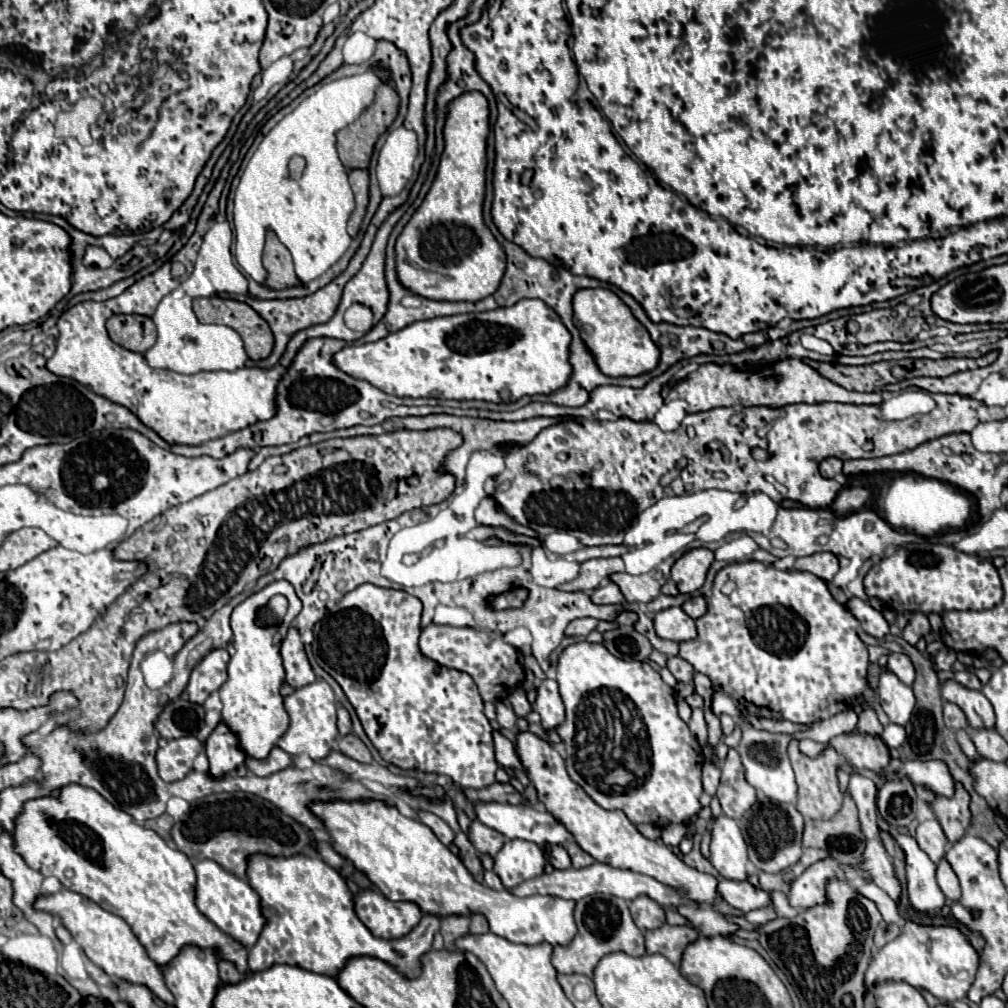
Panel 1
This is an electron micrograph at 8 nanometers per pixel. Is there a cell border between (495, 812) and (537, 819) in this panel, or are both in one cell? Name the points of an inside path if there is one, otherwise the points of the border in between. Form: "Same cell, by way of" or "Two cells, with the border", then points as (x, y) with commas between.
Same cell, by way of (536, 816)

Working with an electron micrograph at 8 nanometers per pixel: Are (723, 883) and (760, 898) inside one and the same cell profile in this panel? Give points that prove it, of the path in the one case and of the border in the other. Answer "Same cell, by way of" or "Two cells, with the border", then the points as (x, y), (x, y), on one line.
Same cell, by way of (742, 895)

